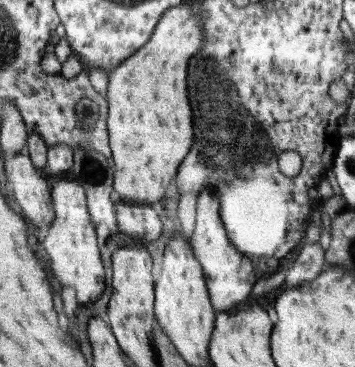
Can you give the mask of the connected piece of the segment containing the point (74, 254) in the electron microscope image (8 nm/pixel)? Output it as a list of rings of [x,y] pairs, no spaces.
[[[70,181],[54,182],[53,202],[56,219],[50,225],[51,229],[44,239],[44,251],[48,255],[50,273],[54,273],[54,277],[64,287],[72,285],[76,289],[80,303],[88,303],[104,291],[106,279],[104,279],[104,267],[96,243],[96,229],[86,207],[84,189],[78,183],[70,183]]]

